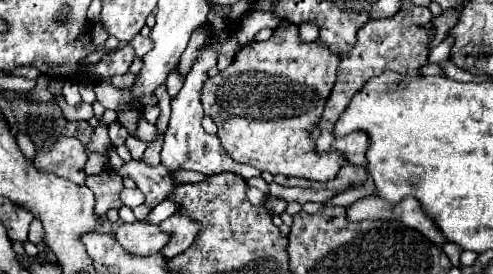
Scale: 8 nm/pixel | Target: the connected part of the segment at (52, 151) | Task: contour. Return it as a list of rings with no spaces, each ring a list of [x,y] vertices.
[[[58,136],[58,140],[52,144],[52,148],[42,148],[34,164],[36,168],[44,168],[56,176],[64,176],[76,184],[82,184],[86,174],[84,174],[84,164],[88,156],[78,138],[68,138],[68,136]]]

